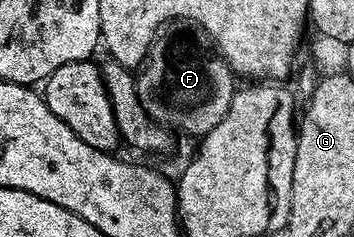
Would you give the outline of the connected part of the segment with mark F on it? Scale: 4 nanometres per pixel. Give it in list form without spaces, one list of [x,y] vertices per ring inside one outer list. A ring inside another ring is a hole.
[[[167,27],[151,44],[136,76],[138,97],[144,110],[157,124],[162,124],[178,134],[187,132],[190,136],[201,138],[214,129],[216,122],[220,122],[224,114],[228,114],[236,91],[236,77],[234,71],[227,66],[225,60],[212,47],[211,41],[201,31],[189,32],[186,28],[174,27]]]

